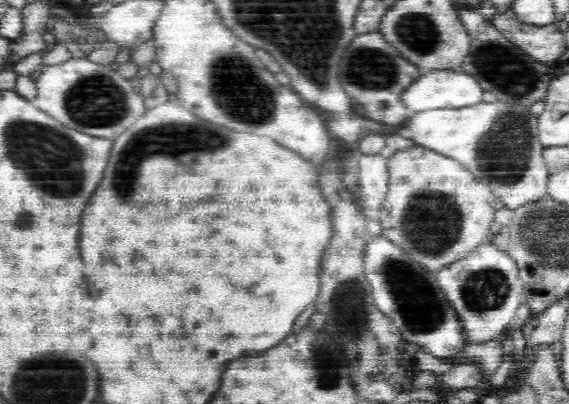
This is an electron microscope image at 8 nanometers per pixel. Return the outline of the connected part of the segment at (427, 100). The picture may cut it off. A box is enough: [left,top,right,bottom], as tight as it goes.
[401,71,484,113]

